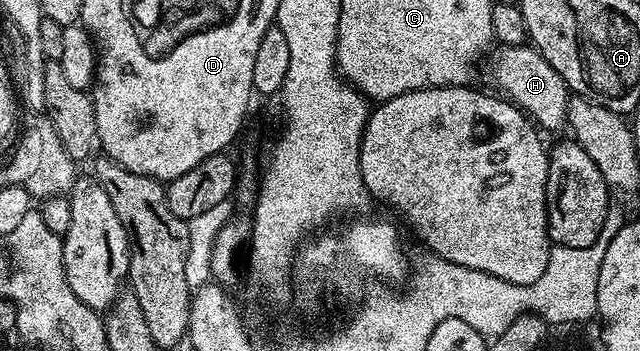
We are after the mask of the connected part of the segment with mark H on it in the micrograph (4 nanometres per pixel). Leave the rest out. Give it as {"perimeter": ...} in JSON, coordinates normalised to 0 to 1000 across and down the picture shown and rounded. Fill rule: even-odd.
{"perimeter":[[[780,128],[777,140],[764,165],[767,162],[766,177],[772,185],[772,234],[786,256],[780,259],[817,325],[833,339],[848,373],[880,368],[884,359],[884,322],[894,259],[875,217],[875,205],[869,205],[869,194],[863,194],[863,182],[856,182],[856,171],[850,171],[847,151],[834,140],[833,128]]]}

